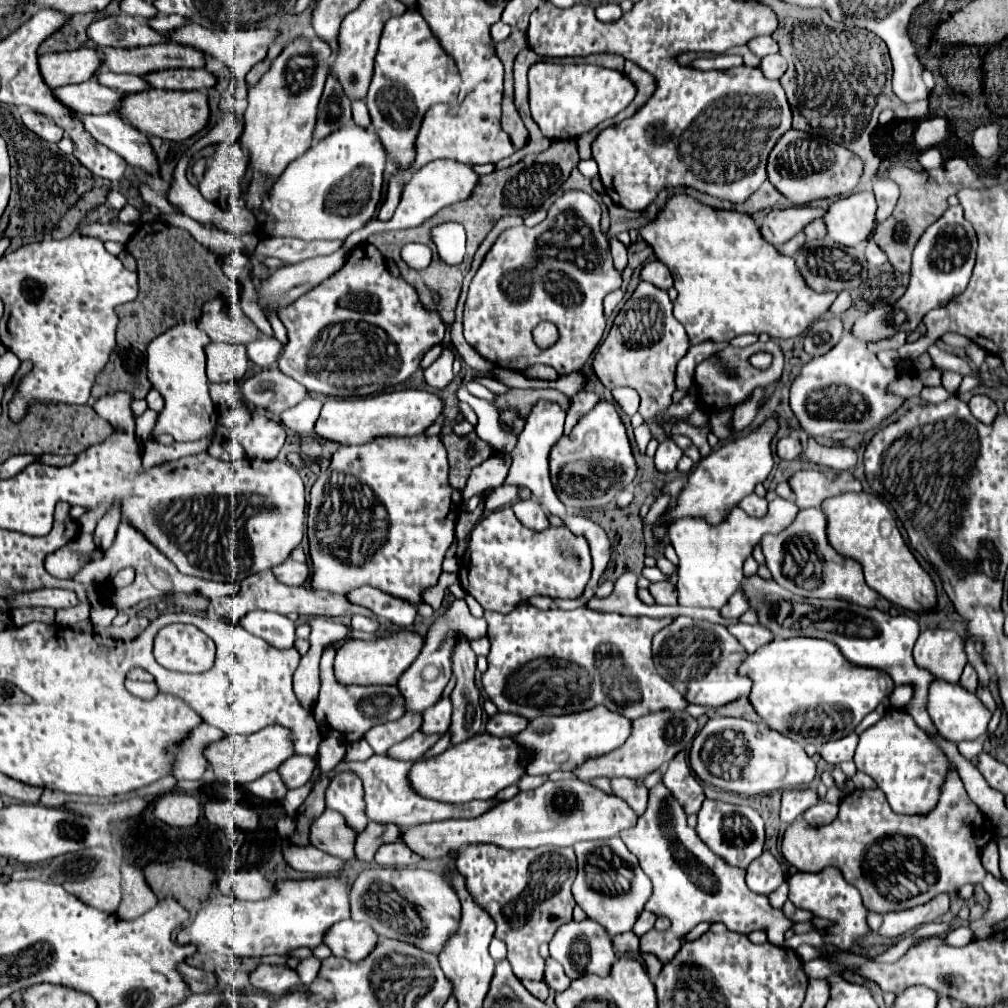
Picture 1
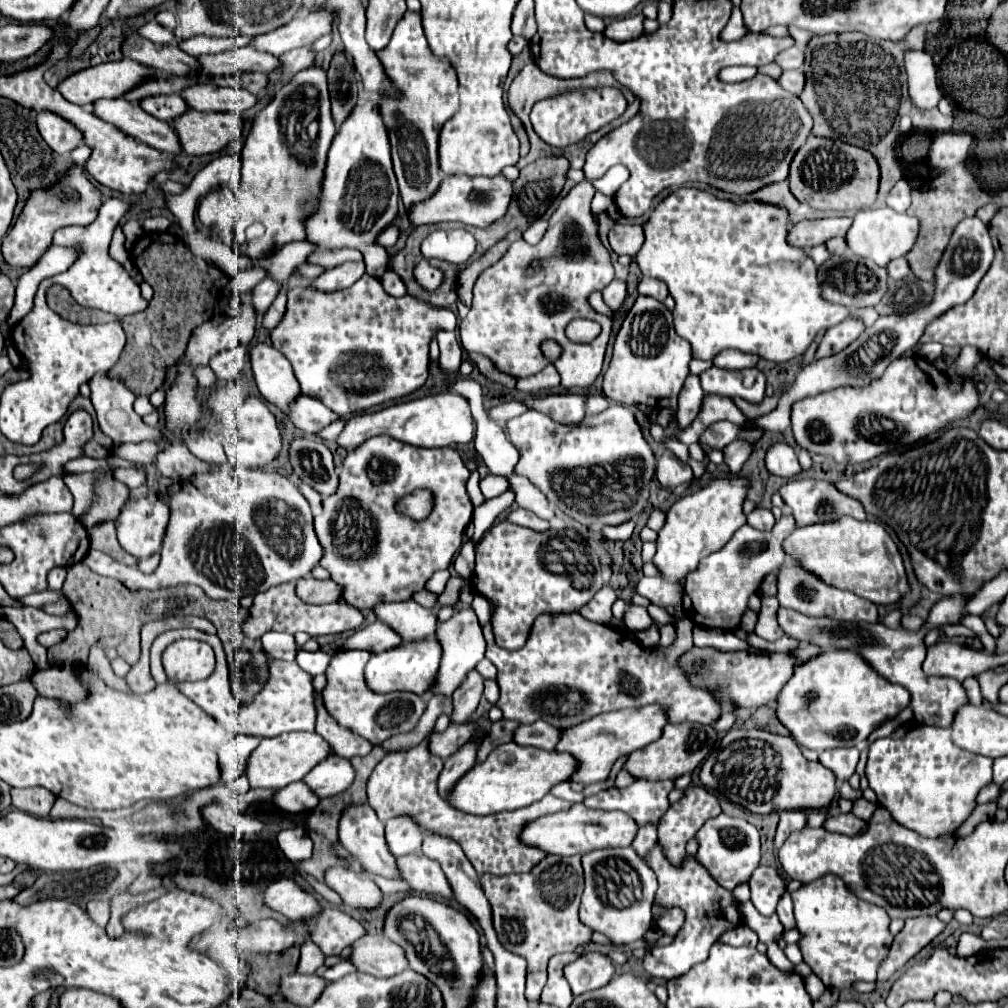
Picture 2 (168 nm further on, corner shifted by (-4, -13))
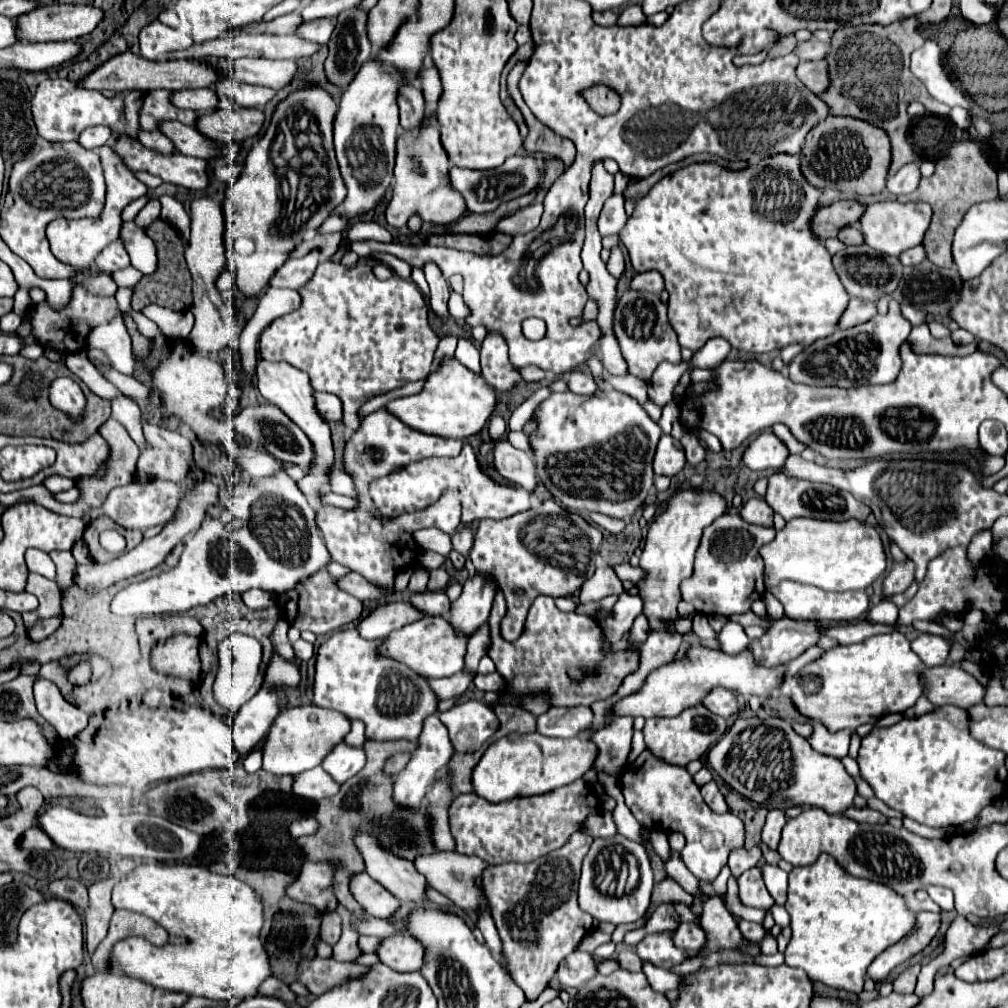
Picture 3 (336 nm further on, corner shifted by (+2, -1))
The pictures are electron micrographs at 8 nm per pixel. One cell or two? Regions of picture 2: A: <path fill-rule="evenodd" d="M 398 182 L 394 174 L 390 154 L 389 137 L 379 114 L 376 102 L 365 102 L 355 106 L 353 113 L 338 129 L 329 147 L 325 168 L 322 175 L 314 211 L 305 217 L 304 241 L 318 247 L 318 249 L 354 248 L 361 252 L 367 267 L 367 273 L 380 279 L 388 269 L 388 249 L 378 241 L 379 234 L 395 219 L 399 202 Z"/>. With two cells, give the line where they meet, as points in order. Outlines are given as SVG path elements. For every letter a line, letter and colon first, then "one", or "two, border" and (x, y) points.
A: one

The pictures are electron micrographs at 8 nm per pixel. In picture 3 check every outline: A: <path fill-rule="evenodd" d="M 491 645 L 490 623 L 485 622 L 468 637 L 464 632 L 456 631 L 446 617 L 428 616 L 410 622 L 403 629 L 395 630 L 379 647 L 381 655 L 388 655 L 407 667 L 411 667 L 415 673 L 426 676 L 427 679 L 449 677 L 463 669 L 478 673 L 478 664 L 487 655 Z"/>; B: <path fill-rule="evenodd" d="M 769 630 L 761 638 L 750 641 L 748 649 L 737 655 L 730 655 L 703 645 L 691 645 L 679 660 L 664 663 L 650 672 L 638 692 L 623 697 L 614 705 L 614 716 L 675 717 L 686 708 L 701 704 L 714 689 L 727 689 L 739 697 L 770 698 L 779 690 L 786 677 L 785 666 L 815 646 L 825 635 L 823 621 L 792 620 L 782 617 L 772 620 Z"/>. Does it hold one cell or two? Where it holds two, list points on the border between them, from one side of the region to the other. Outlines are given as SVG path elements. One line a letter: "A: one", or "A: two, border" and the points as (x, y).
A: two, border (469, 637), (464, 656), (465, 668)
B: two, border (748, 649), (751, 651), (753, 658), (762, 665), (781, 665), (784, 667)

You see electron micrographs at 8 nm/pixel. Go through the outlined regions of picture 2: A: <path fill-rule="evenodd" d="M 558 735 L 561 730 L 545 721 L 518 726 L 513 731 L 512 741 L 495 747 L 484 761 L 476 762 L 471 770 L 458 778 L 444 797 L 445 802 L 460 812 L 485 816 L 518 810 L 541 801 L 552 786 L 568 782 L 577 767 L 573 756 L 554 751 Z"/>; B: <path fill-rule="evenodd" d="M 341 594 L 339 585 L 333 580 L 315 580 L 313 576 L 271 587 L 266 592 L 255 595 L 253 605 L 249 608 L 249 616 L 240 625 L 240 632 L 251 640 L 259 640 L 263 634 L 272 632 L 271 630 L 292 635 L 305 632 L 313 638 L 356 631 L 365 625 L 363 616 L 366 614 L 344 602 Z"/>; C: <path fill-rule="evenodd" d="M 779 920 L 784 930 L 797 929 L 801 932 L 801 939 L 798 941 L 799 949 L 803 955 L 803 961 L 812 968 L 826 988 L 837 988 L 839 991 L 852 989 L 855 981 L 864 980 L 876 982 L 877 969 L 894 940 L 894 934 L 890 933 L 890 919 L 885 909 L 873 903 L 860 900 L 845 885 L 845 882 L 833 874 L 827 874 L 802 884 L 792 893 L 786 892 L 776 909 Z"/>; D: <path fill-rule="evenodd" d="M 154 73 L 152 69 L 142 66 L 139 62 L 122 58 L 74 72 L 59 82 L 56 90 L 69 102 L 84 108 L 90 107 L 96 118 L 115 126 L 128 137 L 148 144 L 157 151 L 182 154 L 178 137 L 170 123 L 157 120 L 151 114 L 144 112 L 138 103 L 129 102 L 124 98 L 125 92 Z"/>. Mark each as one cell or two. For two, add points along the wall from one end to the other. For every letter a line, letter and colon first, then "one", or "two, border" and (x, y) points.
A: two, border (512, 741), (519, 745), (529, 745), (553, 751)
B: two, border (295, 582), (295, 594), (307, 603), (320, 604), (341, 599)
C: two, border (790, 893), (793, 911), (796, 928)
D: two, border (123, 97), (96, 99), (90, 106)

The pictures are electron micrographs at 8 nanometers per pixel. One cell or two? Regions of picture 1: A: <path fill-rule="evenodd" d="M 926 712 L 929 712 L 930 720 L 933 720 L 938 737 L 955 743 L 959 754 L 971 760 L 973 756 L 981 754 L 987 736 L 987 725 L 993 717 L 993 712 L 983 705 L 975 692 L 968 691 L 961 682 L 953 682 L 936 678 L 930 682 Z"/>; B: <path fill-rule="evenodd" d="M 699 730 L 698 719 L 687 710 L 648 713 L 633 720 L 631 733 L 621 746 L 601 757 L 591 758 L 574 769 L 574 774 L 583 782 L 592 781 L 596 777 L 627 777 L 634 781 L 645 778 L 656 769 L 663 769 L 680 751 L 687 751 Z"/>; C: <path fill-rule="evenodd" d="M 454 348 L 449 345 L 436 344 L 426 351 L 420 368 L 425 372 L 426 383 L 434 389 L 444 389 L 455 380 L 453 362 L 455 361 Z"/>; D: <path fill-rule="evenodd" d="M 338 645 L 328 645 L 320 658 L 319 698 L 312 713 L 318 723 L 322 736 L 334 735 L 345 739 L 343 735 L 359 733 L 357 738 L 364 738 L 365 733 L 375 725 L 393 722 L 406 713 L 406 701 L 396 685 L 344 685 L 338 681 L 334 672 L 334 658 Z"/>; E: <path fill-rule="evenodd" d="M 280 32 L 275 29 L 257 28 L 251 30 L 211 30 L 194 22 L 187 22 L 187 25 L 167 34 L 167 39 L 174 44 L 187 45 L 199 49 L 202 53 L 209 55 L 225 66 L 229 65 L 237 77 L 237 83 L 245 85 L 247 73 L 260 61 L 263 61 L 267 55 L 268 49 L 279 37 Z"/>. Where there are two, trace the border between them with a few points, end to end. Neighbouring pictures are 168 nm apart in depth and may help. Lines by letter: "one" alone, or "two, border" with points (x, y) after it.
A: two, border (984, 737), (963, 740), (957, 745)
B: one
C: two, border (441, 344), (440, 353), (424, 370)
D: one
E: one

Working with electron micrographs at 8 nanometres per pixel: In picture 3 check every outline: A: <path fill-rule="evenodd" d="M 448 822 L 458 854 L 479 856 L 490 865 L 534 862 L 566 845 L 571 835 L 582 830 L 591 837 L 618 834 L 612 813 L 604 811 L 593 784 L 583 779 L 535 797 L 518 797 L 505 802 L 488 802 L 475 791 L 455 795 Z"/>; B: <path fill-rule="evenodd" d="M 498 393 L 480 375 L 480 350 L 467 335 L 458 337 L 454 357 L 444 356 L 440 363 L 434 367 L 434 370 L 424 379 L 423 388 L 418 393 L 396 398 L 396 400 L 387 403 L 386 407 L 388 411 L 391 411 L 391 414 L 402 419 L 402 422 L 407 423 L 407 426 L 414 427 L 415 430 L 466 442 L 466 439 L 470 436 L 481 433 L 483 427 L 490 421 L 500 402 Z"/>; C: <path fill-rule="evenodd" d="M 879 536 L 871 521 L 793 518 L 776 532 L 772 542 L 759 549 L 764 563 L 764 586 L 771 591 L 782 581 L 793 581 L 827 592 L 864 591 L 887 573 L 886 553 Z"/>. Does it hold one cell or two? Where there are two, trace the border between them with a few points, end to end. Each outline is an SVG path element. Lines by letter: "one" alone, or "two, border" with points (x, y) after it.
A: two, border (603, 810), (591, 814), (582, 823), (581, 829)
B: two, border (453, 357), (466, 366), (479, 374)
C: one

